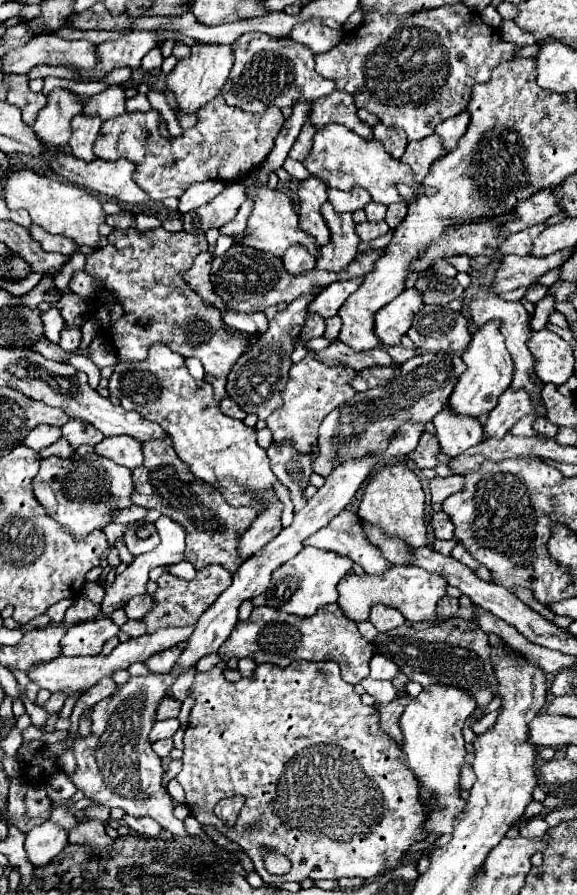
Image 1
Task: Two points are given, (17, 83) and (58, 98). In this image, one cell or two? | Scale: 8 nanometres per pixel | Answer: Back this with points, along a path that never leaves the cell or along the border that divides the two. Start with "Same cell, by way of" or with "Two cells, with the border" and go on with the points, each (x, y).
Two cells, with the border (32, 126), (36, 123), (36, 116), (38, 116), (39, 111), (41, 111), (41, 109), (44, 109), (45, 105), (47, 104), (46, 96)

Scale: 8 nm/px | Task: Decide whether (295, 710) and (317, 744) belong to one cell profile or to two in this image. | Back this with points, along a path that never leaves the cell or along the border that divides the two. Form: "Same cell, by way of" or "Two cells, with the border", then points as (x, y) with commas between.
Same cell, by way of (313, 710), (323, 737)

